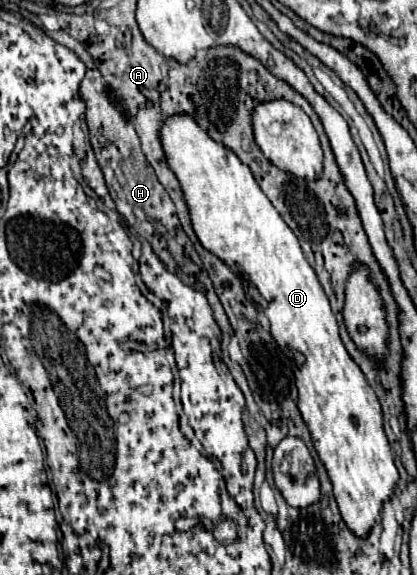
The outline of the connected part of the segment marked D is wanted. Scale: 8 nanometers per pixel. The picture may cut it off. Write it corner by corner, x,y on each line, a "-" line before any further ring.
173,114
165,118
165,122
161,124
161,146
167,158
167,166
173,170
183,188
193,230
203,248
221,258
231,270
241,274
245,278
245,286
255,286
267,300
263,312
269,318
273,340
295,360
293,374
299,388
299,410
311,432
313,446
331,478
333,496
337,500
341,518
345,520
349,530
353,530
353,534
367,538
371,528
379,520
383,504
393,496
397,488
399,470
395,466
395,458
383,430
381,404
339,338
337,320
331,312
329,298
325,296
315,270
307,262
293,230
285,224
269,198
257,186
257,180
253,178
249,166
245,166
227,146
213,142
213,138
205,134
205,128
201,128
193,116

